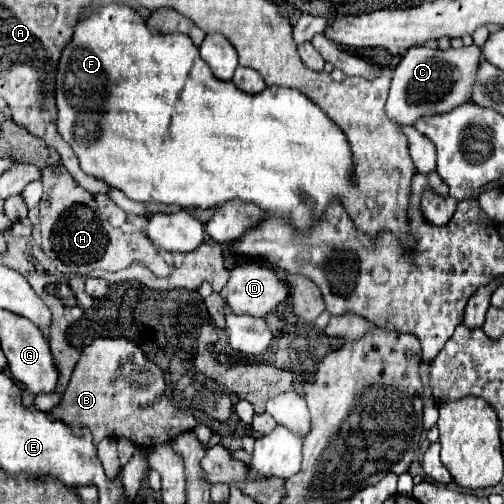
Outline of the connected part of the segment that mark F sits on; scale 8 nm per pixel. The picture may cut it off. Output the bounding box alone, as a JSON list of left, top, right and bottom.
[56,4,352,232]

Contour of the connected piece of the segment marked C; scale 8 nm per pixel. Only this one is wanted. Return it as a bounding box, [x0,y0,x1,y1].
[386,46,482,124]

